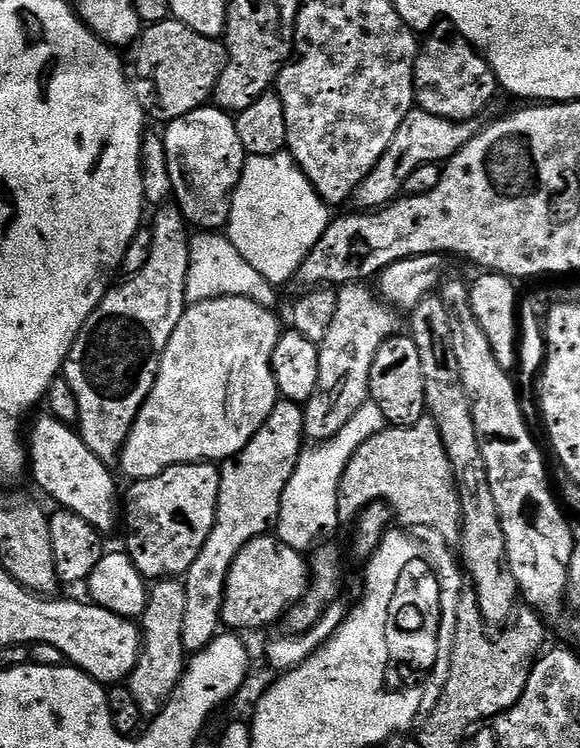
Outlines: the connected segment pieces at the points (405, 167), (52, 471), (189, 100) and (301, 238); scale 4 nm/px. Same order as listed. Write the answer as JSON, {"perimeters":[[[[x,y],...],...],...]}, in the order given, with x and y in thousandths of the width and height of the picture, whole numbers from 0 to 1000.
{"perimeters":[[[[722,142],[712,143],[710,150],[693,158],[693,168],[686,168],[686,179],[679,179],[679,190],[672,190],[666,206],[659,206],[645,227],[638,227],[638,233],[631,233],[631,238],[614,250],[612,277],[621,281],[647,281],[674,273],[695,258],[700,238],[707,238],[721,222],[778,214],[783,206],[790,206],[790,201],[797,201],[797,195],[803,195],[803,190],[819,184],[822,175],[819,164],[764,160],[731,150]]],[[[78,556],[76,560],[66,563],[57,575],[52,586],[48,584],[48,618],[52,622],[52,636],[55,636],[60,644],[97,671],[102,678],[107,678],[112,683],[121,683],[124,686],[134,687],[136,691],[143,693],[145,697],[155,698],[164,703],[166,709],[176,714],[184,714],[184,711],[193,710],[200,703],[200,647],[191,631],[186,628],[188,622],[176,616],[136,583],[136,579],[119,568],[107,567],[88,556]]],[[[302,24],[253,33],[224,74],[236,99],[262,116],[269,155],[278,163],[314,158],[353,143],[367,132],[390,79],[384,57],[328,40],[328,35]]],[[[495,202],[481,203],[471,209],[428,209],[421,217],[417,238],[410,243],[407,257],[400,261],[400,279],[390,314],[403,324],[410,340],[452,366],[469,380],[478,382],[495,381],[503,368],[517,360],[517,352],[531,344],[531,337],[555,318],[569,298],[567,274],[541,254],[541,249],[528,238],[509,214]]]]}

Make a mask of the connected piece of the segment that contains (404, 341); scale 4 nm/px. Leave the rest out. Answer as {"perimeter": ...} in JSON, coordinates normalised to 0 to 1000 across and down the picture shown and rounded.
{"perimeter":[[[709,448],[672,449],[666,457],[659,457],[659,463],[652,463],[652,473],[645,473],[645,489],[638,489],[634,527],[640,539],[659,548],[671,568],[714,570],[714,564],[733,560],[734,516],[728,505],[728,484],[721,475],[721,463],[714,463]]]}

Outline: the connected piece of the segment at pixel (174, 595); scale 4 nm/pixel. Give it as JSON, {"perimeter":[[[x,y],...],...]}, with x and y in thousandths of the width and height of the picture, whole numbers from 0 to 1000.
{"perimeter":[[[271,774],[255,793],[255,809],[245,825],[241,878],[222,901],[217,918],[228,924],[234,941],[267,960],[297,934],[297,924],[317,905],[321,873],[314,858],[314,821],[321,818],[321,789],[309,774]]]}

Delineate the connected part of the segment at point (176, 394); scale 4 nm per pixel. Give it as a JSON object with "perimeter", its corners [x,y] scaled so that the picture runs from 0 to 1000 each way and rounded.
{"perimeter":[[[384,396],[369,398],[341,406],[324,406],[317,413],[314,425],[307,436],[300,436],[300,447],[293,447],[293,457],[286,457],[286,468],[276,480],[272,500],[252,537],[241,545],[241,552],[234,555],[234,563],[228,566],[224,580],[217,586],[214,599],[207,604],[203,624],[222,636],[222,643],[262,640],[269,635],[279,634],[290,624],[303,622],[333,622],[347,618],[384,618],[400,610],[407,610],[445,580],[445,575],[466,559],[466,548],[472,548],[479,533],[476,512],[472,511],[472,495],[469,493],[469,475],[472,463],[479,463],[486,448],[483,428],[476,424],[478,418],[466,412],[453,412],[445,404],[431,398],[416,396]]]}

